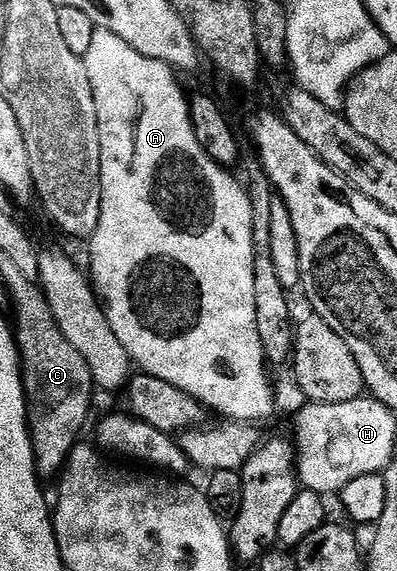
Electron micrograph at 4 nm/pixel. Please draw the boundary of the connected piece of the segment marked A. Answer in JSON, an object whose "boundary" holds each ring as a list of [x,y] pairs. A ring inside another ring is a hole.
{"boundary":[[[96,29],[93,43],[82,59],[85,71],[89,71],[89,83],[93,87],[95,124],[101,135],[101,219],[89,238],[89,277],[106,308],[113,335],[121,339],[121,347],[125,347],[132,362],[142,372],[157,379],[165,379],[165,383],[173,383],[173,387],[181,387],[185,395],[193,395],[193,399],[197,399],[212,414],[220,413],[220,418],[244,423],[269,420],[275,413],[275,393],[267,378],[269,362],[263,356],[261,335],[257,335],[257,302],[253,300],[253,207],[246,188],[240,182],[238,185],[228,170],[213,163],[213,159],[205,155],[201,143],[197,143],[197,135],[193,135],[189,119],[187,97],[179,86],[180,78],[176,70],[171,66],[157,59],[149,59],[141,55],[141,51],[133,51],[125,39],[117,39],[113,31],[104,29]]]}

